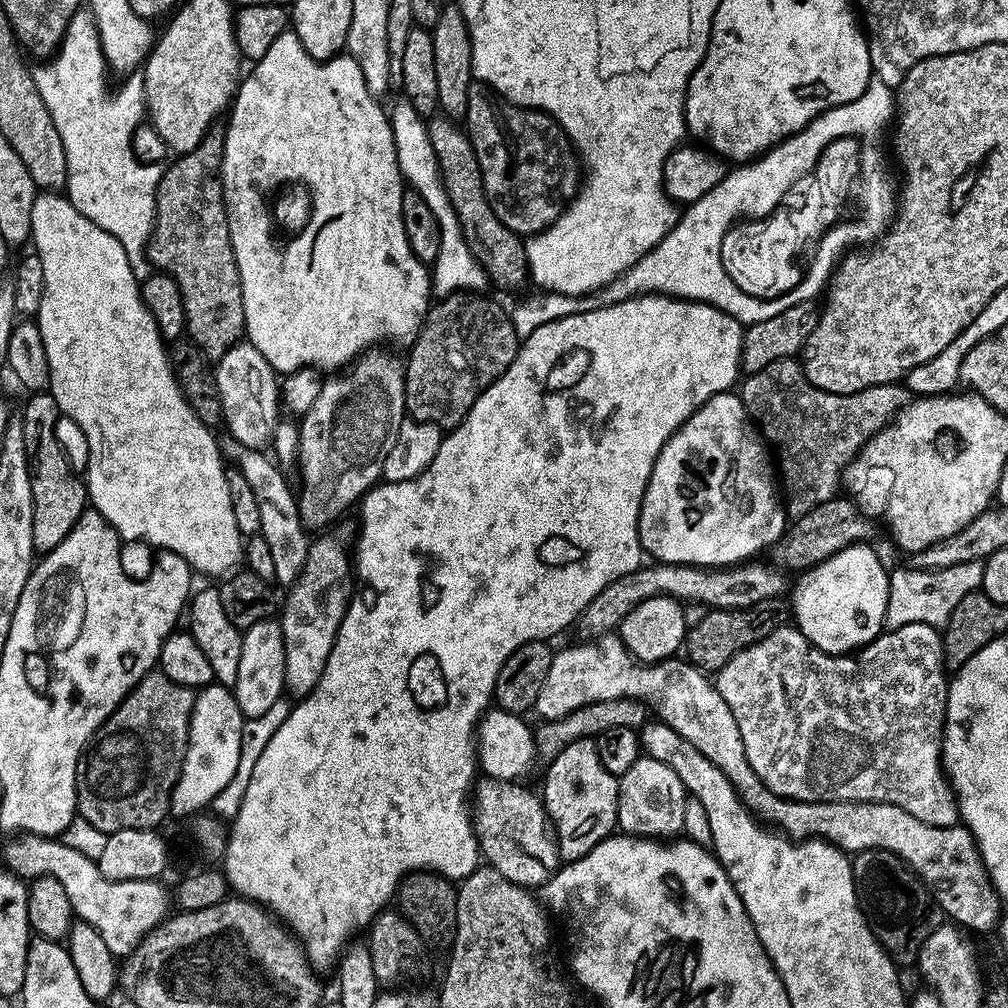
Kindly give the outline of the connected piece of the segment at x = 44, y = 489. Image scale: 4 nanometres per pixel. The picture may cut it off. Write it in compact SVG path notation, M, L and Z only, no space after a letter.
M47 390L33 391L24 404L24 413L19 417L22 434L30 448L30 467L32 470L32 502L34 504L34 546L36 552L43 554L54 550L66 534L70 534L86 505L80 500L80 492L86 487L85 481L72 473L64 448L56 441L56 423L62 420L62 413L56 399Z

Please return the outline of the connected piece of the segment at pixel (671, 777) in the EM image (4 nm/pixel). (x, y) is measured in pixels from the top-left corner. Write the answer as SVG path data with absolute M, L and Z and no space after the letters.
M642 754L626 774L618 778L617 827L625 835L659 838L677 837L684 829L688 791L678 774L660 759Z

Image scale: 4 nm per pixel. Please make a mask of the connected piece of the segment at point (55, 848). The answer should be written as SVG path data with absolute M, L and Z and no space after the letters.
M25 833L6 846L5 867L23 880L35 880L41 876L57 879L70 898L73 913L80 909L80 900L110 900L108 879L99 872L97 861L82 856L62 840Z

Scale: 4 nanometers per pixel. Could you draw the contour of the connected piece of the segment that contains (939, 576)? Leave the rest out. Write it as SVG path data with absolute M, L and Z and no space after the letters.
M979 559L962 562L960 565L935 568L927 572L925 568L905 566L888 577L888 605L885 625L889 629L901 628L907 624L928 624L937 630L947 625L954 606L966 598L966 594L977 591L982 585L984 565Z

